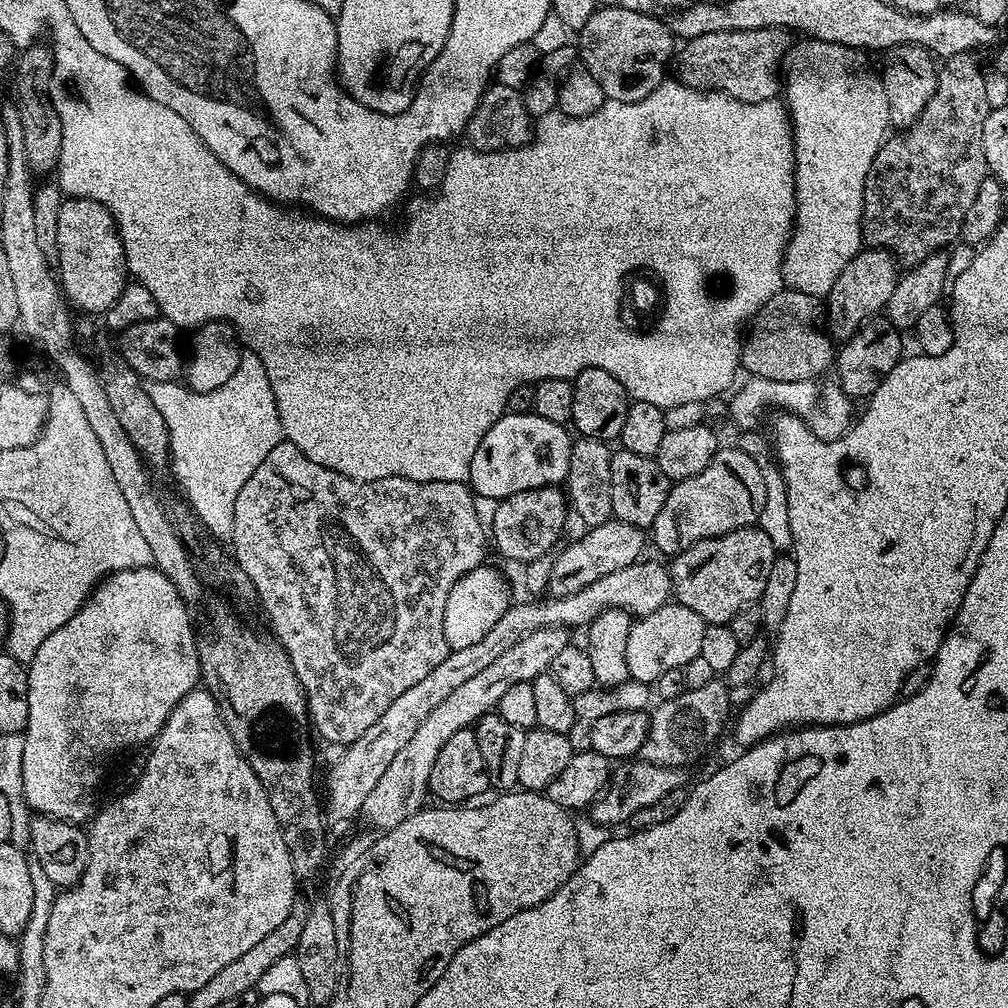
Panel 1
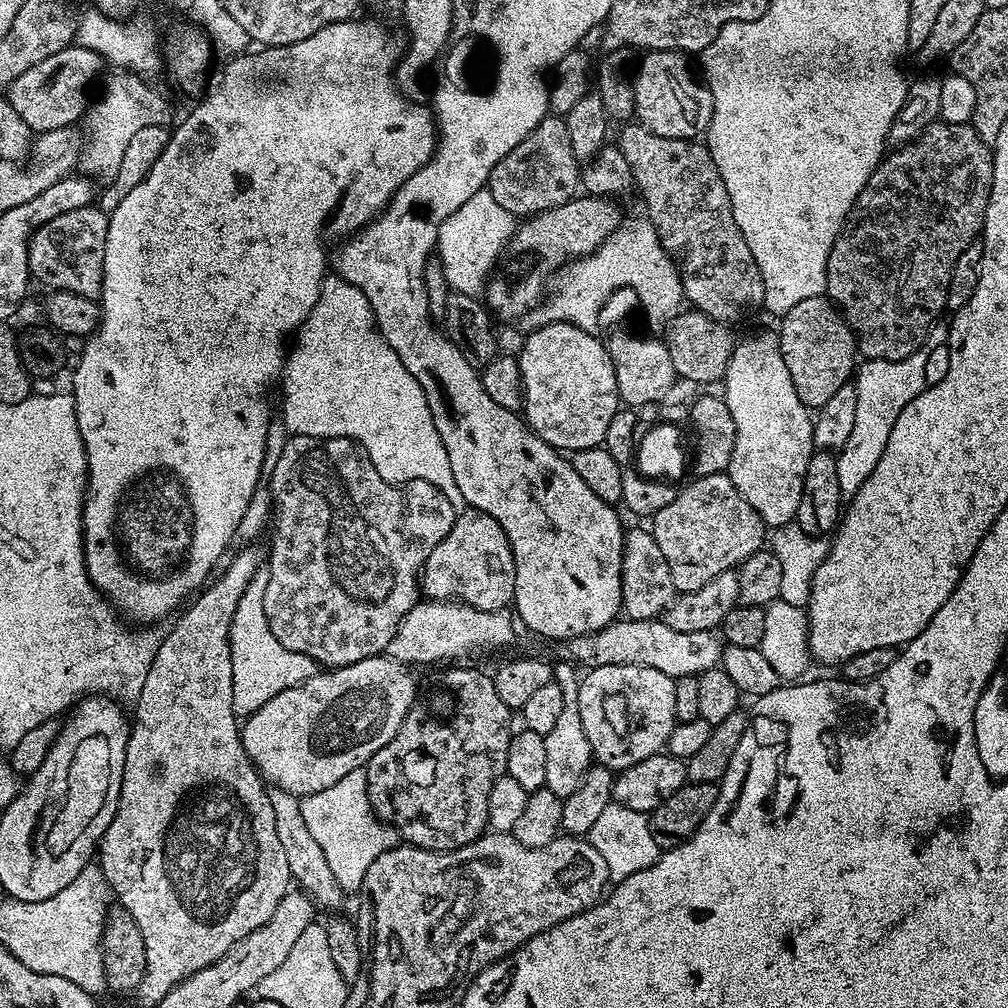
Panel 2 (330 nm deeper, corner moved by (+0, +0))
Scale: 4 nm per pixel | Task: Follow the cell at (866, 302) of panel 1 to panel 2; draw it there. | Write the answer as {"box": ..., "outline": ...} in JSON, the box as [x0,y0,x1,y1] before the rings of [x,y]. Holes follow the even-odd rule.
{"box":[779,295,858,410],"outline":[[[827,295],[798,302],[794,310],[784,313],[779,324],[782,358],[786,362],[786,370],[790,370],[798,398],[810,410],[818,410],[839,388],[853,379],[858,364],[856,337]]]}

